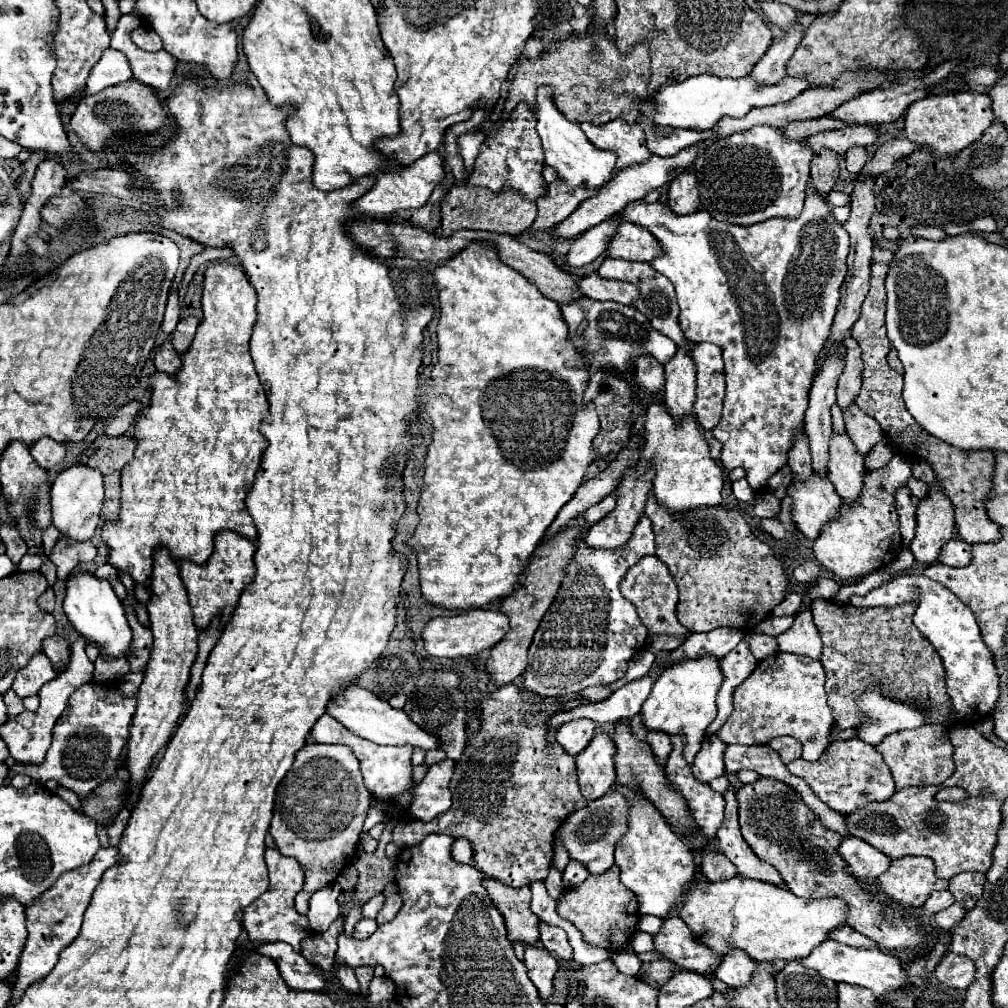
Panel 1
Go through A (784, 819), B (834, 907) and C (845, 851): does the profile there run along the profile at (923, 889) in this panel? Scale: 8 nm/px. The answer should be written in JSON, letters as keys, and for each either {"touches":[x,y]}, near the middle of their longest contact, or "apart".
{"A":{"touches":[892,903]},"B":"apart","C":{"touches":[883,871]}}

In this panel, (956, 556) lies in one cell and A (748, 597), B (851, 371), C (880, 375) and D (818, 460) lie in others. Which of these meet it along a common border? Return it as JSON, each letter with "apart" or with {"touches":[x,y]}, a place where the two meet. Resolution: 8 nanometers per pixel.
{"A":"apart","B":"apart","C":{"touches":[966,542]},"D":"apart"}

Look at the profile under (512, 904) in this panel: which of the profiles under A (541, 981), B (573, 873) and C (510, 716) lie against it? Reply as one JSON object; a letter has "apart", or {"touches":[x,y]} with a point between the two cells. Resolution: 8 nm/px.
{"A":{"touches":[531,944]},"B":"apart","C":{"touches":[504,882]}}

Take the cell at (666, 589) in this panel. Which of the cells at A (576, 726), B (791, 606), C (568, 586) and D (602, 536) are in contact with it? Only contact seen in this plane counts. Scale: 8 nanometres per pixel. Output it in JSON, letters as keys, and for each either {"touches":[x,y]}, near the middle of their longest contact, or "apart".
{"A":"apart","B":"apart","C":{"touches":[627,599]},"D":"apart"}

